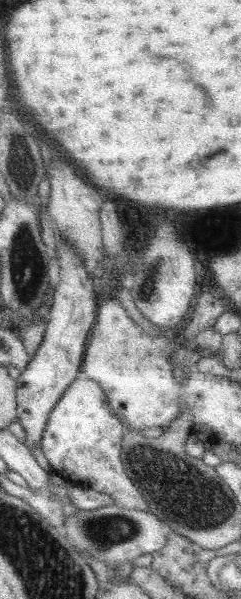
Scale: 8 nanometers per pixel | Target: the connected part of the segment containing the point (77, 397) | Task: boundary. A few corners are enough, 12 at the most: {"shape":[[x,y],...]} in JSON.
{"shape":[[81,375],[41,447],[53,470],[150,511],[121,457],[124,426]]}

